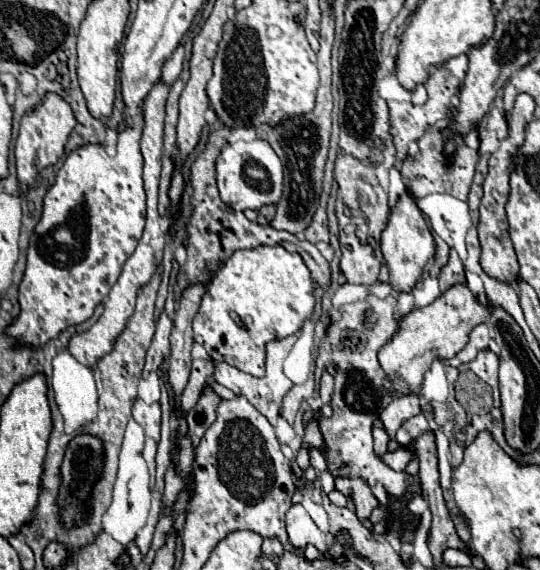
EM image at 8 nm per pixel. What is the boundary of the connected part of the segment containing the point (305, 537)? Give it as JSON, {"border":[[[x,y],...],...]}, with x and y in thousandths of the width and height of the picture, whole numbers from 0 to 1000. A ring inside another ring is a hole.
{"border":[[[541,886],[530,900],[530,928],[533,928],[533,949],[544,960],[567,960],[581,956],[589,967],[604,970],[611,956],[644,956],[644,942],[607,942],[596,935],[581,914],[574,914],[574,904],[559,886]]]}

